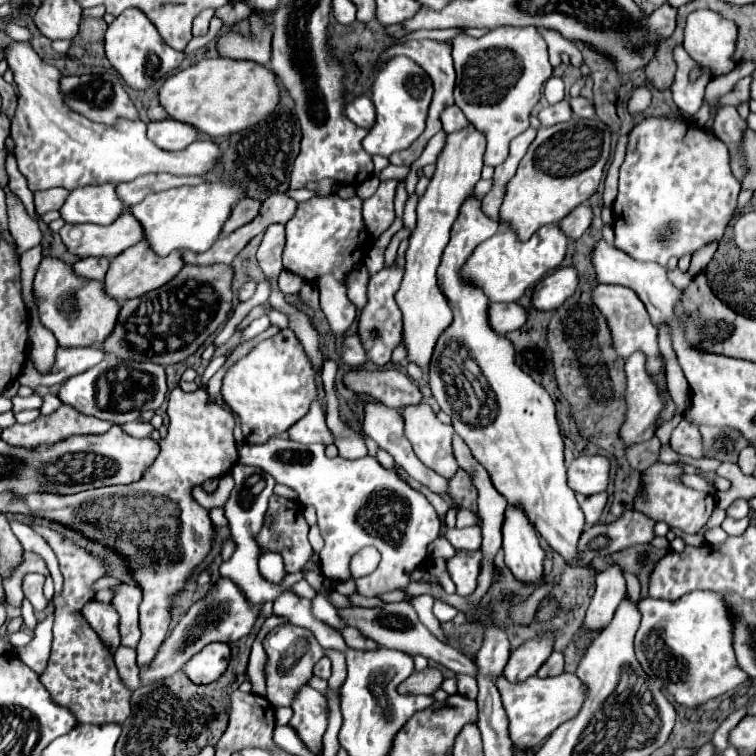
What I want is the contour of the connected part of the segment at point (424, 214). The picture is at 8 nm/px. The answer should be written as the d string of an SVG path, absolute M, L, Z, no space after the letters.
M470 125L462 131L450 133L444 151L438 157L436 173L416 207L418 223L410 235L410 247L406 251L406 265L404 265L404 281L396 293L396 303L404 313L404 341L408 349L408 361L418 363L424 371L428 369L440 333L452 323L452 311L448 299L442 295L436 283L436 269L440 265L444 247L448 245L450 229L460 213L462 203L466 201L466 197L472 195L476 183L480 181L484 151L486 151L486 137L476 127Z

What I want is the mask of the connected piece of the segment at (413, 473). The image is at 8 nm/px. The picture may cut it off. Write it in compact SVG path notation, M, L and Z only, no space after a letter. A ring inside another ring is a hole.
M378 399L366 401L366 403L364 403L362 431L364 431L368 437L372 437L372 439L374 439L384 451L388 451L388 453L394 457L394 461L400 463L400 465L408 471L410 477L418 479L420 483L424 483L424 485L426 485L430 491L434 491L434 493L442 493L442 491L446 491L446 479L440 477L438 473L430 471L430 469L428 469L422 461L418 461L418 457L414 455L412 445L410 445L408 439L404 437L404 421L402 421L402 415L400 415L398 409L390 409L390 407L386 407L382 401L378 401Z

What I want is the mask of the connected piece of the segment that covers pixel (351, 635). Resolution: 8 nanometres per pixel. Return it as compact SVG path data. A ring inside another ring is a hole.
M346 627L346 629L342 629L340 633L344 635L344 641L346 641L346 645L348 645L348 647L352 647L352 649L374 651L374 649L382 647L382 645L378 645L376 641L368 639L366 635L362 635L362 631L360 631L360 629L356 629L356 627Z

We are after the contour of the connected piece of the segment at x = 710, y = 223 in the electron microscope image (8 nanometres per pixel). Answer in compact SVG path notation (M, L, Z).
M648 115L648 117L640 119L640 121L634 125L634 129L630 131L630 135L628 135L628 147L626 147L626 155L624 155L624 163L620 165L618 197L616 197L616 201L614 201L614 233L616 233L614 247L618 247L620 251L628 253L630 257L634 257L634 259L638 259L638 261L652 261L652 263L658 263L658 265L662 265L662 267L666 267L666 263L668 263L670 257L680 259L680 257L686 255L686 253L694 255L694 253L700 251L702 247L706 247L706 245L716 243L716 241L722 239L726 225L728 225L730 219L736 215L738 193L740 193L740 185L738 185L738 181L732 177L732 173L730 173L728 149L726 149L726 145L724 145L716 135L712 135L708 129L702 129L702 127L698 127L696 123L688 121L688 119L666 117L666 115L660 115L660 117Z

